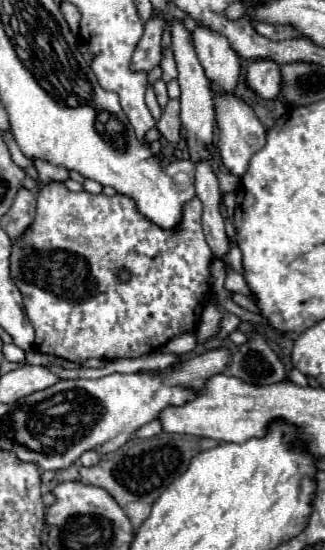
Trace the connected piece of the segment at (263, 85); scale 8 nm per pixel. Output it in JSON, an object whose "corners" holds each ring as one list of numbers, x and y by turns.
{"corners":[[251,62,247,66,247,86,259,94,263,100,273,100,279,96,279,64,275,62]]}

